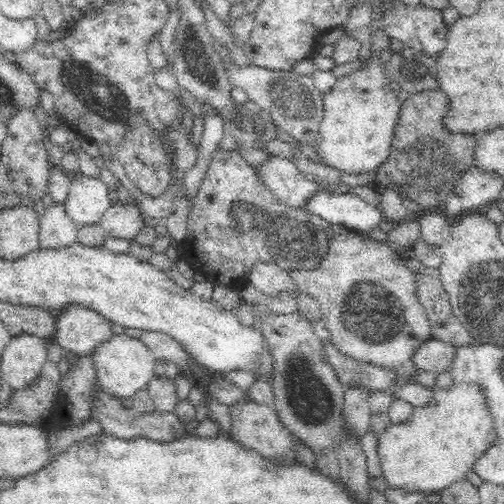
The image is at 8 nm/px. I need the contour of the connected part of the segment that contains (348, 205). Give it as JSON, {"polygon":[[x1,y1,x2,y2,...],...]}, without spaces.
{"polygon":[[318,192,318,196,306,208,327,220,330,225,340,224,345,232,364,236,385,220,380,205,366,202,351,193]]}

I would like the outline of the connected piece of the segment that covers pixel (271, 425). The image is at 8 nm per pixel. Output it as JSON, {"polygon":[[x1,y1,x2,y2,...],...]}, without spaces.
{"polygon":[[249,399,242,403,234,403,228,405,228,416,230,419,230,434,229,436,252,450,256,450,259,454,266,458,285,458,294,459,292,455,292,446,294,446,295,438,290,436,288,431,279,421,276,411,272,406,258,404]]}

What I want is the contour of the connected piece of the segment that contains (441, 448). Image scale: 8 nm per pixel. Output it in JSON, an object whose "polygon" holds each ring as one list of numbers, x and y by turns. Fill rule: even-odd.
{"polygon":[[454,380,444,388,434,385,426,404,413,407,406,422,391,425,380,436,380,455,386,482,429,494,438,493,451,482,466,477,478,458,494,446,498,430,490,397,482,382]]}

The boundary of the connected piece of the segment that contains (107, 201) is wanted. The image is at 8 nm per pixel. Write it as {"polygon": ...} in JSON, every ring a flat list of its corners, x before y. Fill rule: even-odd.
{"polygon":[[76,174,65,198,68,215,79,225,98,223,115,198,100,177]]}

